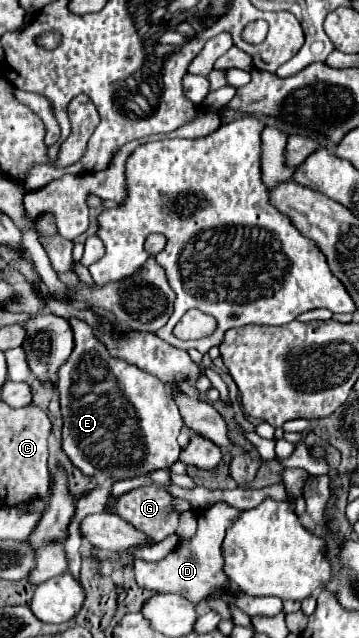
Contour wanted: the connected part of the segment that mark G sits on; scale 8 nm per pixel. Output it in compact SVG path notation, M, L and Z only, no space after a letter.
M156 485L138 487L116 497L110 513L132 523L136 531L144 533L148 543L160 543L178 527L178 515L170 507L170 495Z

